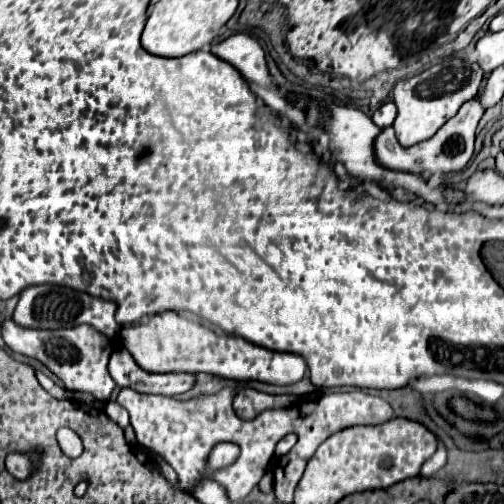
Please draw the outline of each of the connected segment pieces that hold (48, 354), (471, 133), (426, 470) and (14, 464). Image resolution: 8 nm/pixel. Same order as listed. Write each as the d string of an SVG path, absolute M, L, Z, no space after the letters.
M7 320L3 322L3 340L13 352L45 364L71 392L85 392L99 402L109 402L113 390L117 388L115 380L109 376L107 364L113 350L119 348L119 340L101 336L101 332L95 332L95 328L89 324L65 330L29 330L17 326L13 320Z
M479 98L477 100L469 100L465 102L459 112L429 140L421 142L421 144L415 144L415 146L409 146L409 148L403 148L395 134L393 134L393 128L385 128L377 140L375 140L375 152L377 152L377 160L385 166L385 168L391 168L391 170L401 170L401 172L415 172L415 174L433 174L433 172L459 172L467 166L467 162L471 160L473 156L473 142L475 142L475 130L477 130L477 124L481 120L481 116L485 114L485 108L483 104L479 104Z
M439 442L439 450L435 452L435 456L423 466L423 470L421 470L421 476L425 476L425 478L431 478L431 476L435 476L435 472L445 464L445 460L447 460L447 454L445 454L445 448L443 448L443 444Z
M11 452L7 456L7 470L13 474L13 476L31 476L31 470L35 468L35 462L37 462L37 456L35 454L25 454L25 452Z

